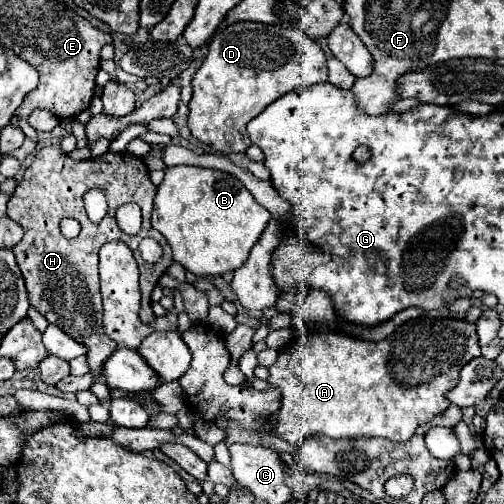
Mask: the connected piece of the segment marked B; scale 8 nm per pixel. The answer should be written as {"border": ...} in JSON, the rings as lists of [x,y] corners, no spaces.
{"border":[[[198,166],[166,168],[152,210],[152,228],[168,240],[174,260],[196,276],[222,276],[238,270],[270,220],[272,214],[254,200],[238,178]]]}

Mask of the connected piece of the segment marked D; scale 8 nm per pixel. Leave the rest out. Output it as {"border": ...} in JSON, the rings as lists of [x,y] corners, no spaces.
{"border":[[[234,22],[226,26],[224,30],[218,30],[210,44],[208,44],[208,56],[204,58],[202,66],[192,78],[192,100],[188,104],[188,128],[192,134],[210,144],[214,150],[222,154],[230,152],[244,152],[250,146],[250,138],[246,134],[246,124],[256,118],[268,104],[278,100],[290,90],[306,88],[314,84],[328,82],[328,68],[326,68],[326,56],[320,48],[320,44],[312,38],[308,38],[302,30],[280,32],[276,26],[266,26],[262,22]]]}

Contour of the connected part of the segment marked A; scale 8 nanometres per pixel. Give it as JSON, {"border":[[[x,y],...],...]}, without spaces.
{"border":[[[422,316],[422,318],[416,318],[416,320],[410,320],[406,324],[402,324],[392,336],[380,340],[380,342],[366,342],[366,340],[354,340],[354,338],[348,338],[348,336],[340,336],[340,334],[334,334],[334,332],[328,332],[328,334],[322,334],[322,336],[316,336],[312,338],[310,342],[306,344],[298,344],[290,350],[290,354],[278,354],[276,362],[268,368],[270,370],[270,378],[268,378],[268,384],[274,386],[276,390],[280,390],[282,394],[282,406],[276,414],[272,414],[272,424],[274,424],[274,432],[290,442],[290,444],[300,444],[304,436],[314,436],[314,434],[324,434],[324,436],[330,436],[330,438],[386,438],[390,442],[408,442],[416,428],[420,424],[426,424],[434,414],[440,414],[444,412],[450,402],[446,400],[446,392],[452,390],[452,386],[458,382],[458,376],[460,376],[460,370],[472,360],[480,356],[480,344],[478,344],[478,336],[476,336],[476,326],[474,322],[468,322],[468,320],[462,320],[462,318],[430,318],[430,316]]]}

